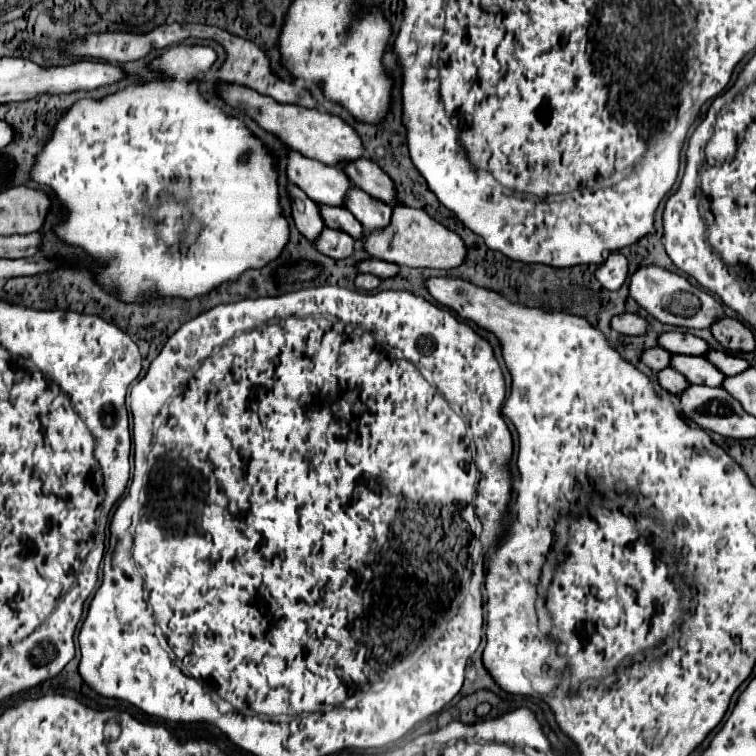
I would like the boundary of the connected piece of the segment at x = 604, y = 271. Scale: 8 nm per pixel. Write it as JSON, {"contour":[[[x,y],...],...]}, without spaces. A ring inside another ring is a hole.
{"contour":[[[614,252],[608,260],[596,270],[596,278],[608,290],[618,290],[628,278],[628,260],[624,254]]]}

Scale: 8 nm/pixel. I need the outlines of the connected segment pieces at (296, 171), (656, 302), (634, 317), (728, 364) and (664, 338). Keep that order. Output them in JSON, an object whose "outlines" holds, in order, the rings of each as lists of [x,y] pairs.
{"outlines":[[[[292,150],[288,156],[288,180],[306,192],[316,204],[344,206],[346,192],[352,188],[352,180],[342,168],[320,164],[318,160],[304,158]]],[[[646,266],[630,276],[630,296],[646,308],[662,324],[682,328],[710,328],[716,320],[724,318],[724,308],[706,290],[692,286],[684,276],[660,266]]],[[[620,314],[612,318],[612,330],[628,336],[642,336],[646,334],[648,320],[638,314]]],[[[710,350],[710,352],[706,354],[706,358],[708,358],[720,372],[724,372],[726,376],[736,376],[736,374],[744,372],[746,368],[750,368],[750,362],[748,362],[748,360],[744,360],[744,358],[736,356],[736,354],[728,354],[728,352],[724,352],[724,350]]],[[[664,332],[658,338],[658,344],[674,354],[694,354],[694,356],[704,356],[710,346],[706,344],[706,340],[688,334],[688,332]]]]}

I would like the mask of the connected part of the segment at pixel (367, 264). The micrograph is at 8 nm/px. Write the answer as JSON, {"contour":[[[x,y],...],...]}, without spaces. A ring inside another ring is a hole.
{"contour":[[[370,258],[370,260],[364,260],[358,264],[358,270],[360,272],[370,272],[378,278],[392,278],[400,272],[400,266],[396,264],[390,264],[390,262],[384,262],[384,260],[376,260],[376,258]]]}

